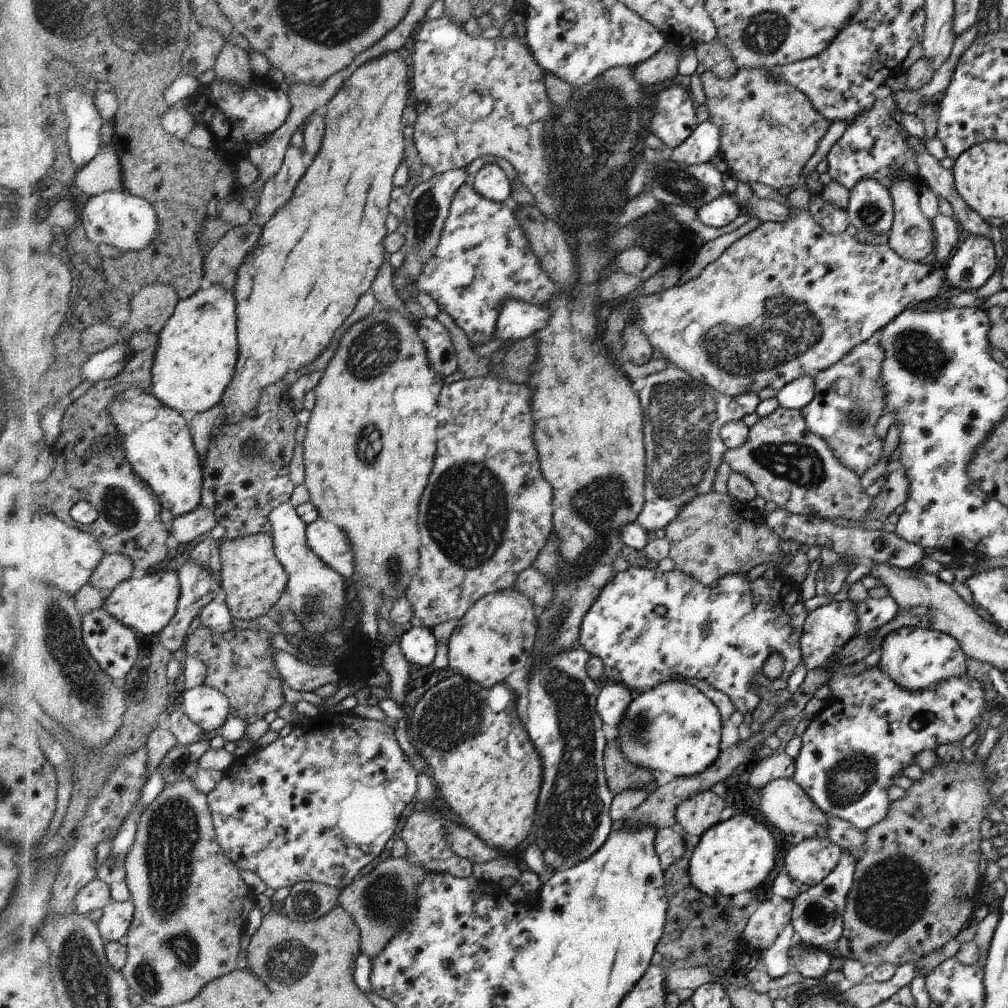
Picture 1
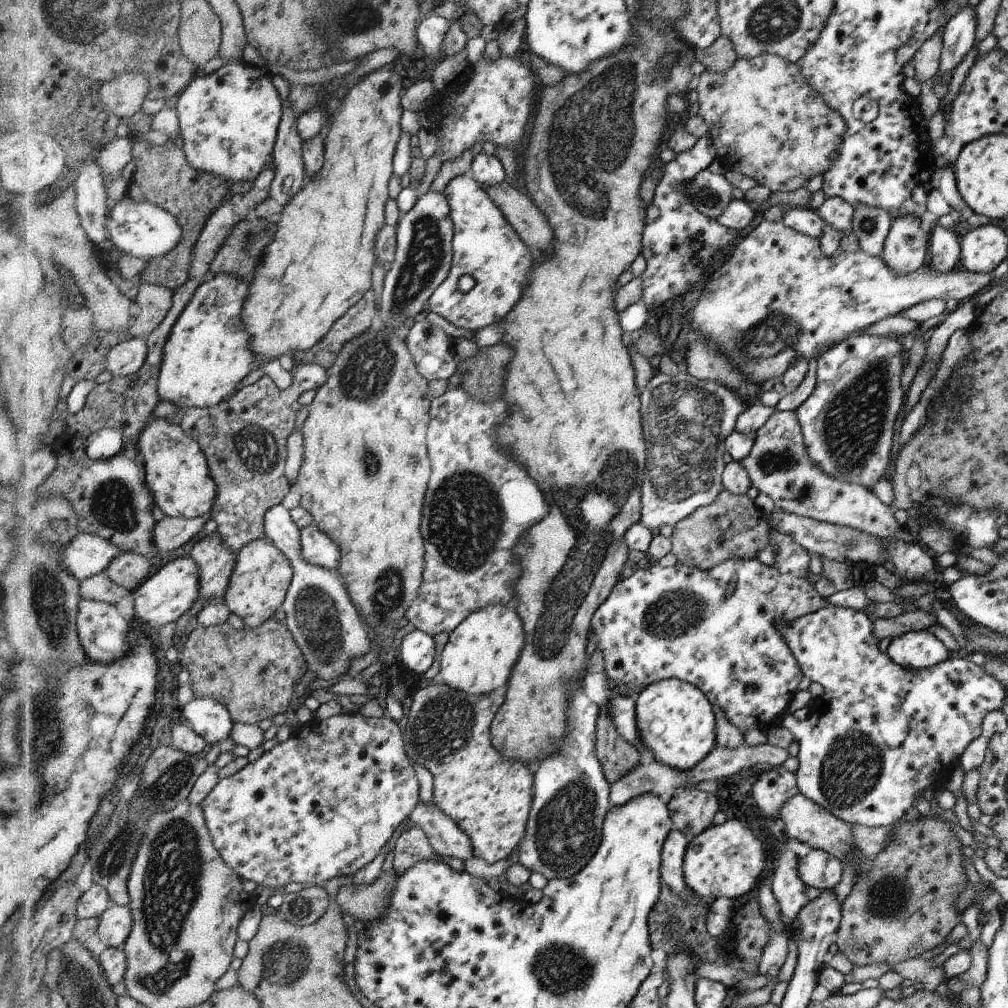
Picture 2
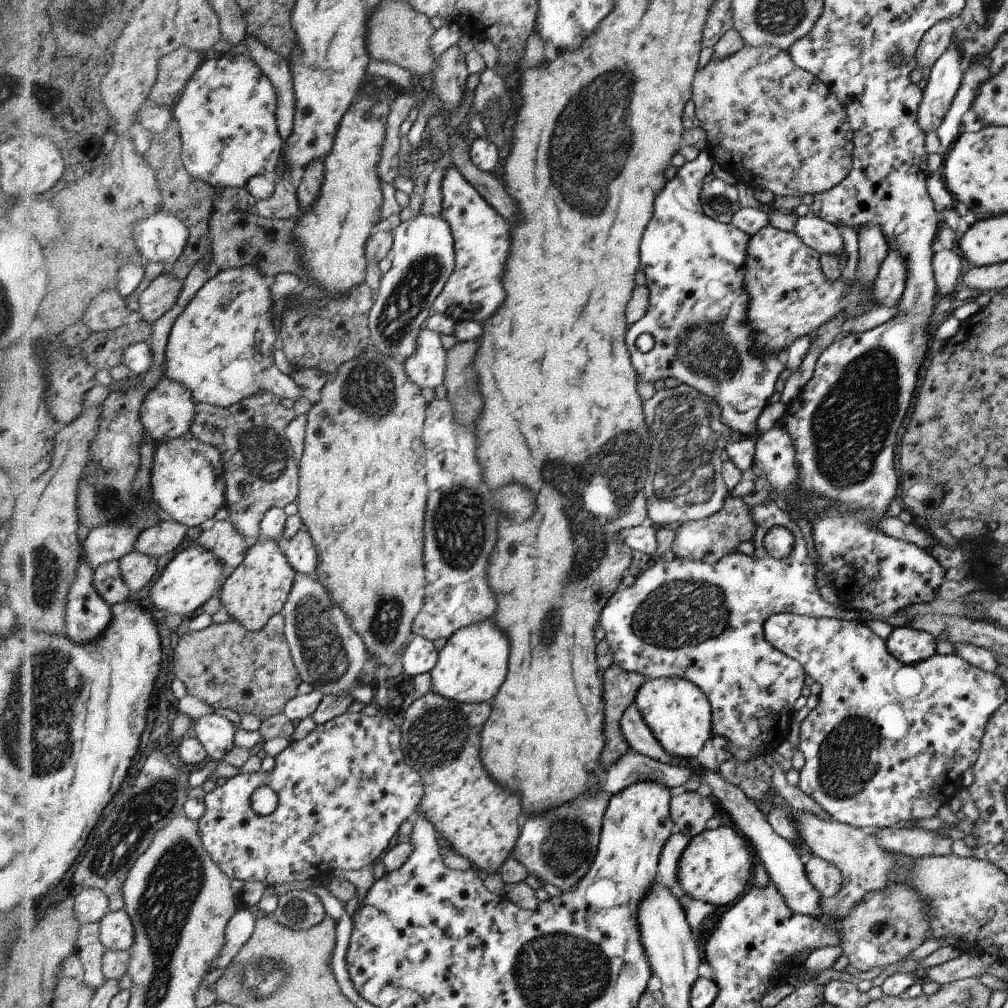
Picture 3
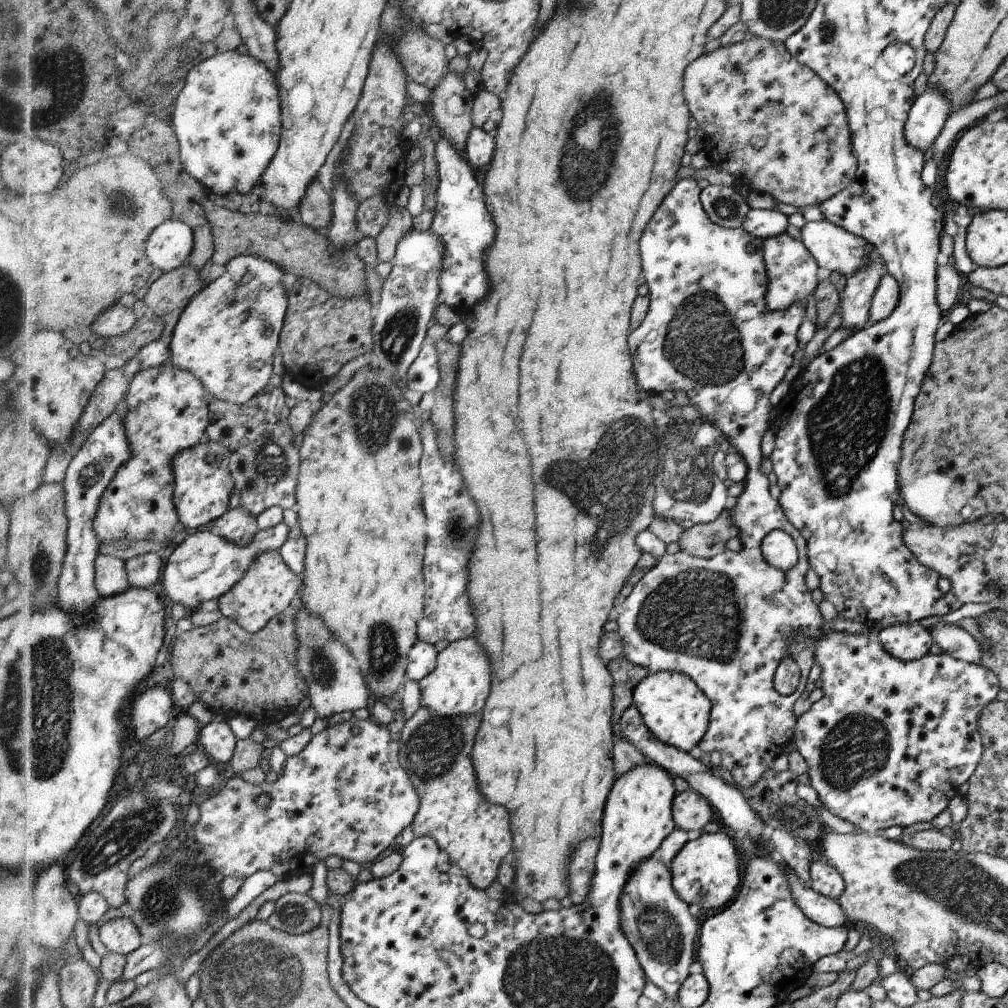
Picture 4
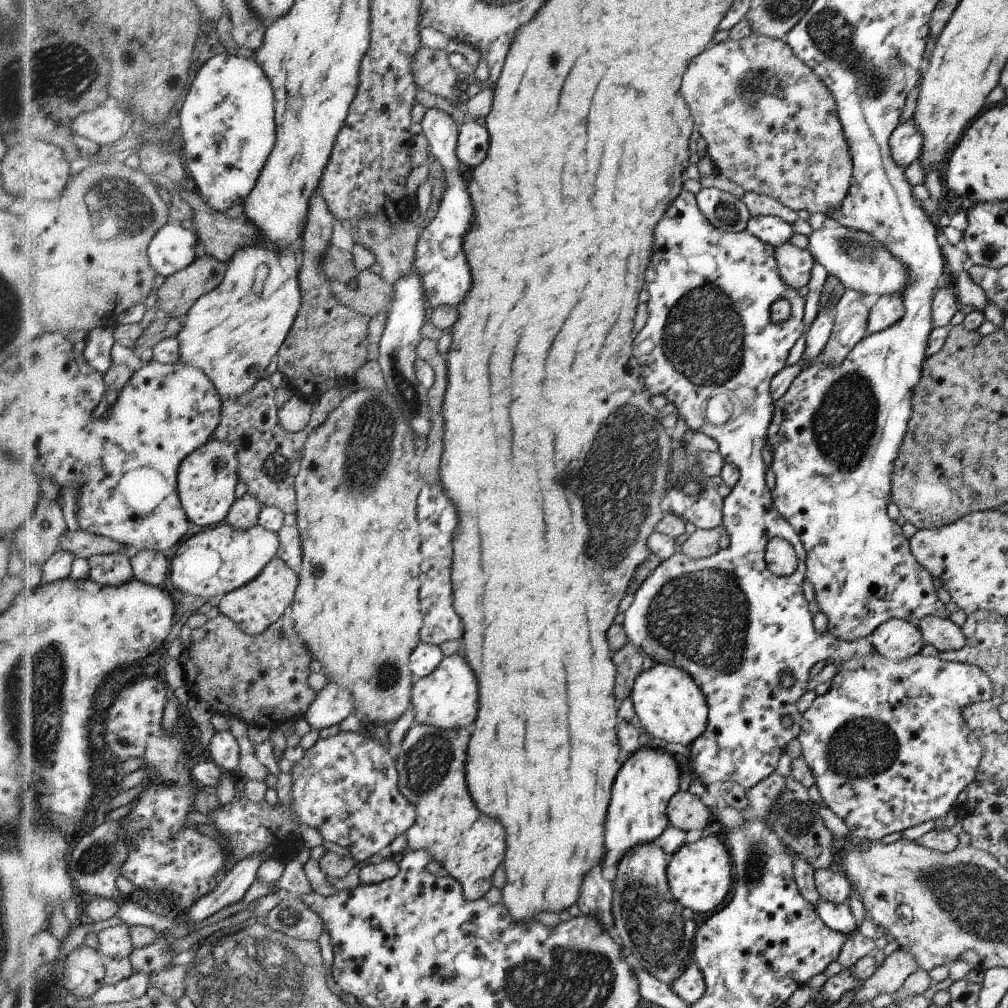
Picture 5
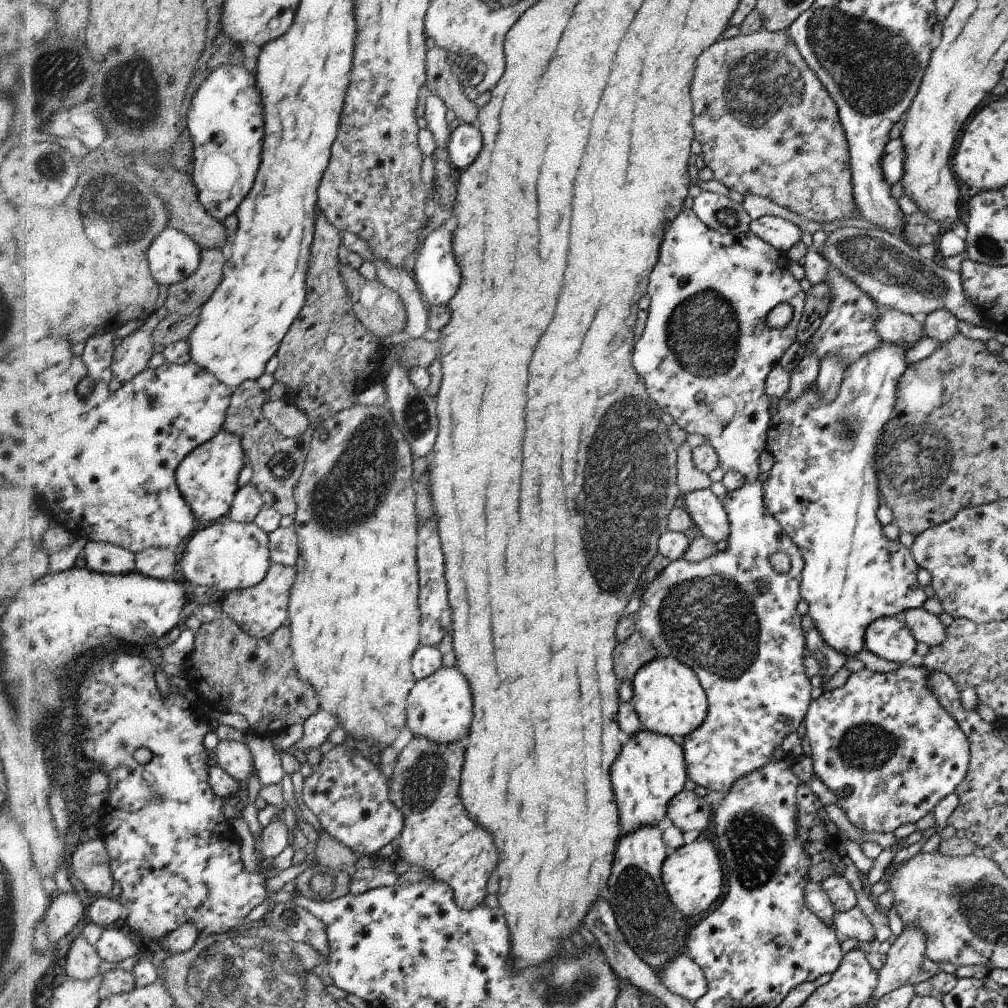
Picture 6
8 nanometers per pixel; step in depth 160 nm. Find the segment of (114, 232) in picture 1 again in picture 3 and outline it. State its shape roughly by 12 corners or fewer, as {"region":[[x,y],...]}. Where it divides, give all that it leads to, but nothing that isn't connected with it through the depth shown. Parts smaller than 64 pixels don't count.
{"region":[[161,210],[136,224],[144,258],[168,268],[191,238],[178,216]]}

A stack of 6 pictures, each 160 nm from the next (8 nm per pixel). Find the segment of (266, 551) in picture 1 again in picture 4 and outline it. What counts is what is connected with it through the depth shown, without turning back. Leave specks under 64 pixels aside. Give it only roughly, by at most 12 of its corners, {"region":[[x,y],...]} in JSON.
{"region":[[280,551],[258,558],[220,599],[221,614],[260,632],[290,606],[300,576]]}

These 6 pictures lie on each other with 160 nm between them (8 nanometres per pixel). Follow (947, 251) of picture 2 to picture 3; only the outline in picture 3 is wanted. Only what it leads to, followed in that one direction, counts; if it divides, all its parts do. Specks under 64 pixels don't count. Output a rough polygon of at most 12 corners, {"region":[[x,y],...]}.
{"region":[[953,248],[932,260],[940,296],[953,296],[966,269]]}

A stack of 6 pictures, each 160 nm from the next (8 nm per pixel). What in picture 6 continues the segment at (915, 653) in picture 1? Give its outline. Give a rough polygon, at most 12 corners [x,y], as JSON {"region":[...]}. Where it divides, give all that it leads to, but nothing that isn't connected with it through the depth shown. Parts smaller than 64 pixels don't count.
{"region":[[897,616],[874,620],[866,650],[896,664],[917,643]]}

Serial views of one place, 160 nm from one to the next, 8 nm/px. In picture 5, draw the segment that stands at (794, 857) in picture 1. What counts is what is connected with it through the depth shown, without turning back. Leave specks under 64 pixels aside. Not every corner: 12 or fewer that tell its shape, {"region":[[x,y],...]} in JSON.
{"region":[[815,870],[822,900],[848,903],[854,888],[846,874]]}

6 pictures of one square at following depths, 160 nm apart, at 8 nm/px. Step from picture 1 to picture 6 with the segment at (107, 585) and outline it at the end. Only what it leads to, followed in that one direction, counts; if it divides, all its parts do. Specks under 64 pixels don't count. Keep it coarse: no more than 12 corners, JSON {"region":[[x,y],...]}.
{"region":[[174,549],[137,554],[137,573],[168,580],[176,574]]}

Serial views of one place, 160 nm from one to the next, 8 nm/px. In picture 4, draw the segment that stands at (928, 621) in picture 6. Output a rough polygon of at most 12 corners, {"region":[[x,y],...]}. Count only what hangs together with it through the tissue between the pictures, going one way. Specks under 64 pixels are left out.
{"region":[[954,623],[930,629],[942,653],[979,663],[981,644]]}

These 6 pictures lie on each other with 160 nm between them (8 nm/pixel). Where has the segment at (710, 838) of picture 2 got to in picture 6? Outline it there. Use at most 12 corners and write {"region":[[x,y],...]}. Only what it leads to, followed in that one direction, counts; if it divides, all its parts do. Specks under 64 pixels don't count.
{"region":[[710,840],[668,854],[666,895],[686,917],[722,898],[724,872]]}

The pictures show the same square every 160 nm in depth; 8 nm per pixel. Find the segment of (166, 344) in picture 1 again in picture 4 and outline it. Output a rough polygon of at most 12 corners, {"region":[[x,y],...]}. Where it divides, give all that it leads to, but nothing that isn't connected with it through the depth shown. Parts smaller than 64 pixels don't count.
{"region":[[256,255],[184,310],[171,363],[213,399],[269,388],[289,295]]}

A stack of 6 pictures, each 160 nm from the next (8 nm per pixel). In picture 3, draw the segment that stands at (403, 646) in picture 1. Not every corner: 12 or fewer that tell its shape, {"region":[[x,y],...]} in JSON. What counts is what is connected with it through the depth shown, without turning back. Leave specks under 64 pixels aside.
{"region":[[415,637],[402,651],[408,676],[429,673],[438,651],[431,640]]}

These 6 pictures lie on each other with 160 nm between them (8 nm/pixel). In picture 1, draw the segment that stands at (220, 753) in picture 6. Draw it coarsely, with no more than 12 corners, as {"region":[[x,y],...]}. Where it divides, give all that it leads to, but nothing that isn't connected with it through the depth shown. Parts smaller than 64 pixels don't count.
{"region":[[208,684],[187,690],[181,708],[207,735],[231,718],[231,701]]}

